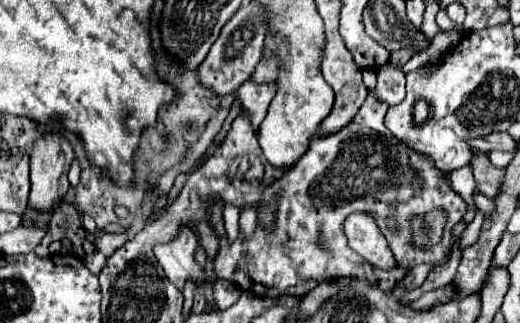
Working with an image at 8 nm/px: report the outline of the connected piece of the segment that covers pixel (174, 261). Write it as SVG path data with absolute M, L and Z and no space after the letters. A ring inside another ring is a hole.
M180 226L176 238L172 238L166 244L156 244L156 248L154 248L156 260L164 268L168 280L172 280L172 284L178 288L182 288L188 278L192 278L192 282L196 286L200 286L204 282L204 270L194 260L196 242L198 240L196 240L194 232L186 226Z

